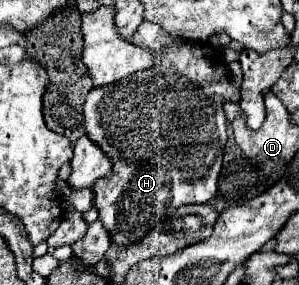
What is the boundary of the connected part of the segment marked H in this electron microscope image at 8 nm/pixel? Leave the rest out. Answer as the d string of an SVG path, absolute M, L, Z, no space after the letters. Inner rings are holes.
M144 21L130 38L136 46L150 48L156 54L154 66L128 80L110 84L108 88L90 90L84 102L84 128L86 134L112 158L112 170L96 180L94 206L100 212L100 222L108 230L114 244L134 244L156 220L164 220L184 204L204 204L216 196L214 170L216 158L222 158L226 146L226 116L222 106L226 102L240 102L240 88L230 82L228 64L222 50L194 42L180 40L158 24Z

